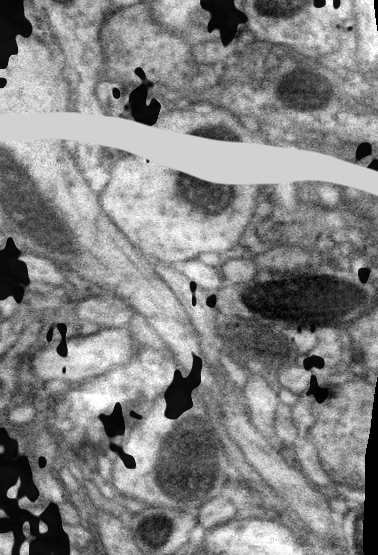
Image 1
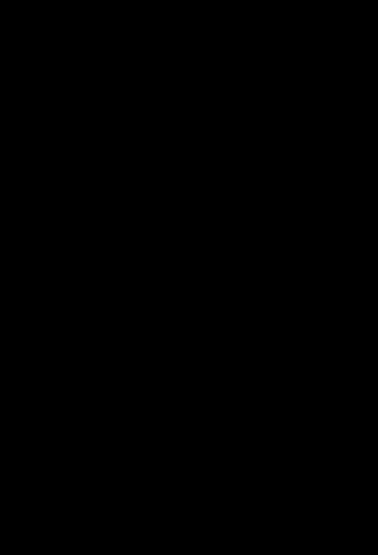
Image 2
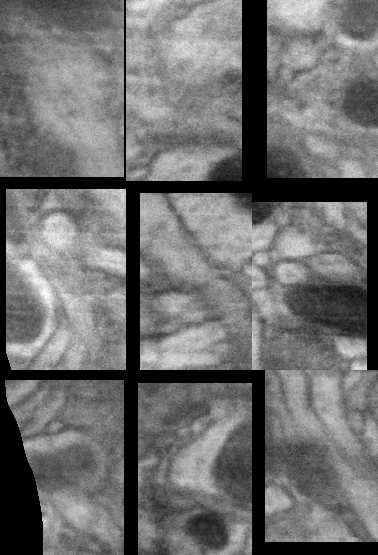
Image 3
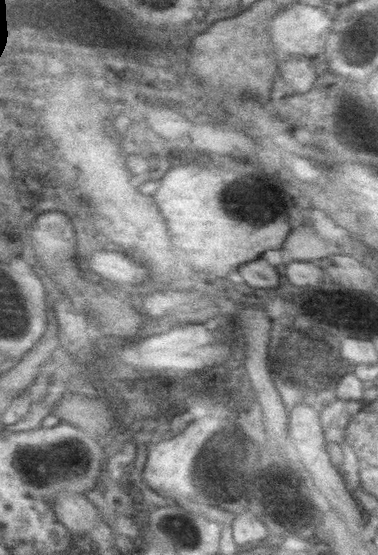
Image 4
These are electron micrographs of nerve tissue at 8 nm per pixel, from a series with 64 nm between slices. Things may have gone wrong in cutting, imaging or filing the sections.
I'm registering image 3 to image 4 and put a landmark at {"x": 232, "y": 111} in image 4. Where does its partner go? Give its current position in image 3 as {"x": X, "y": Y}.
{"x": 215, "y": 93}

